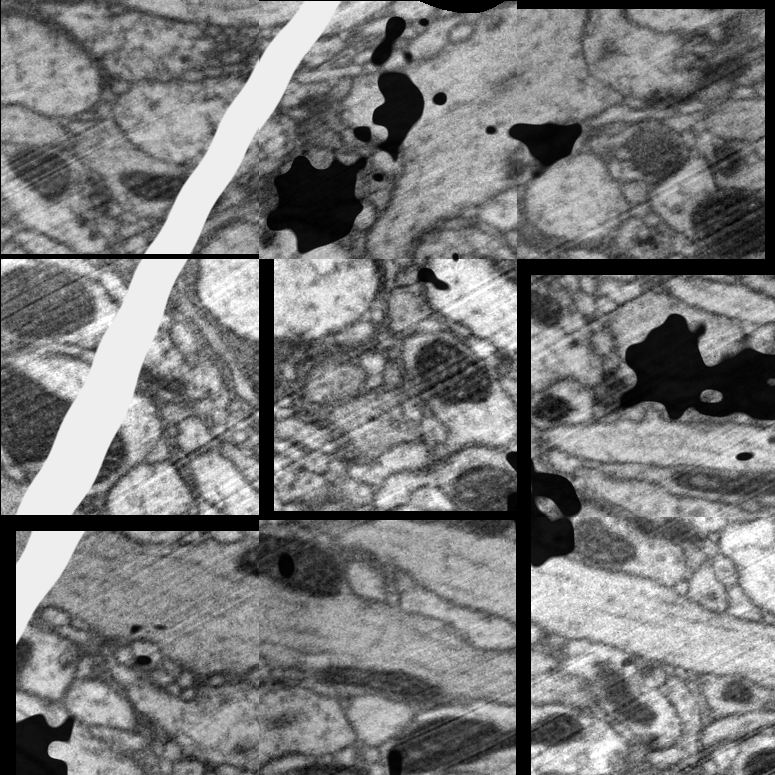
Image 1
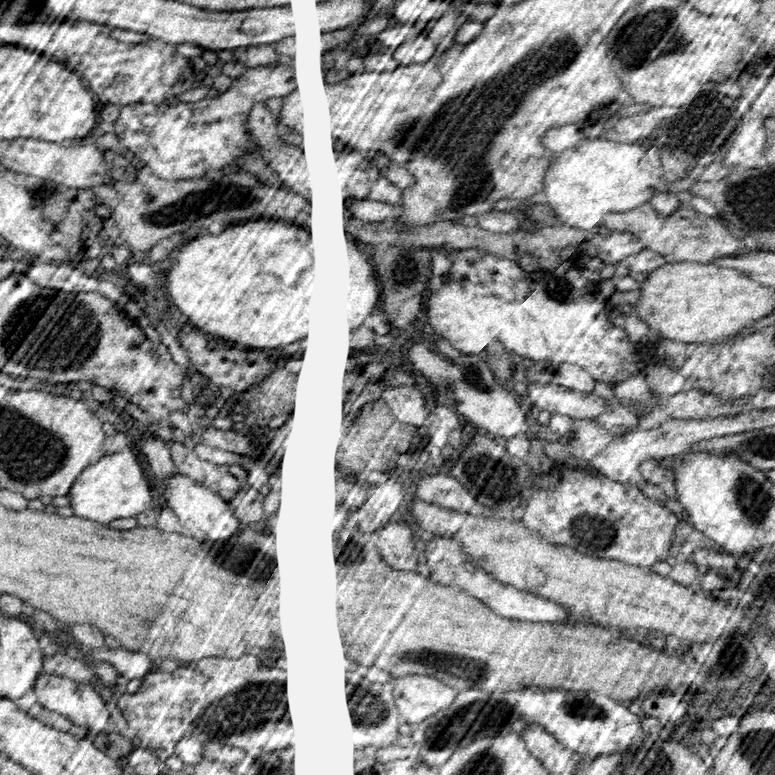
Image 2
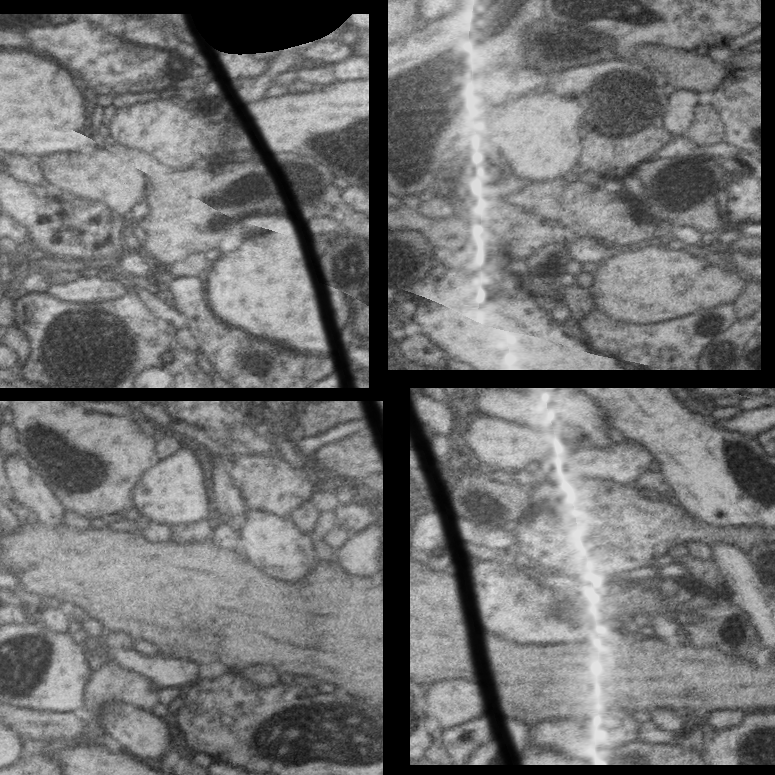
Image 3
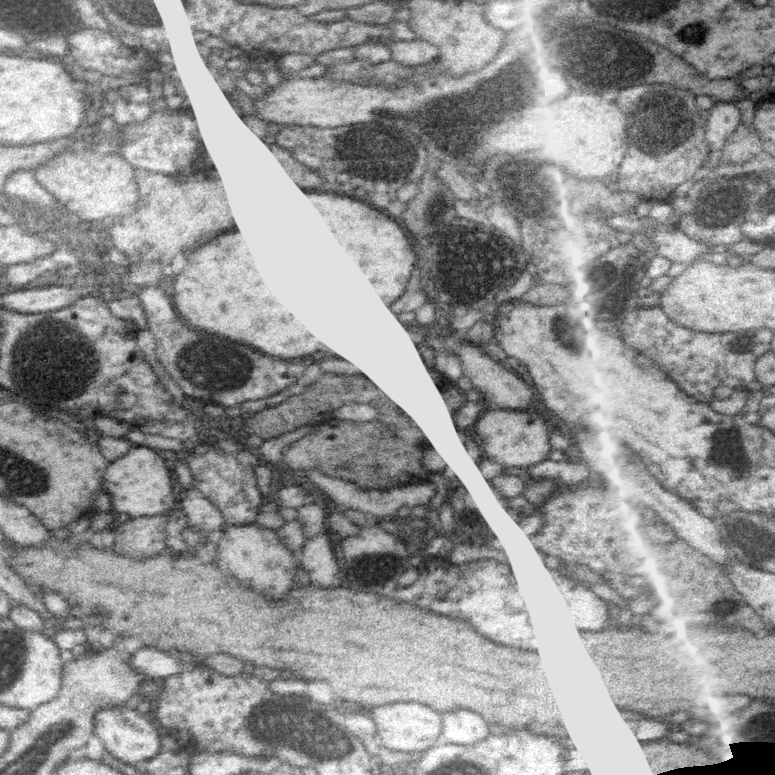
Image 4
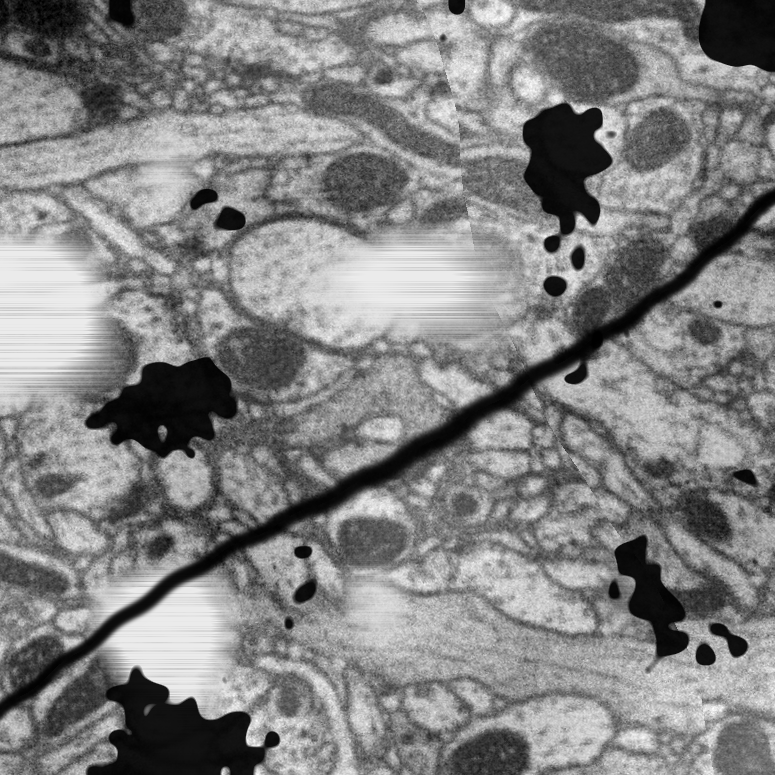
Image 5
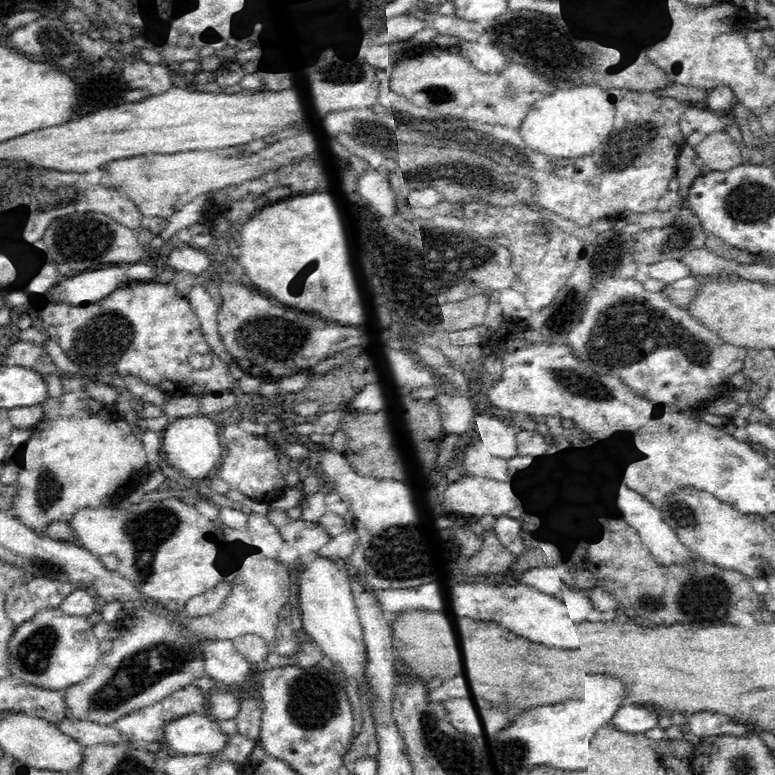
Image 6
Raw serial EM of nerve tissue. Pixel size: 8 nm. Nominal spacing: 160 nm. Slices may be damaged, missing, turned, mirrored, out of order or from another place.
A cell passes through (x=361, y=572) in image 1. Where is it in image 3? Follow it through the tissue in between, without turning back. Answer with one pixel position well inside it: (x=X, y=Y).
(x=435, y=536)

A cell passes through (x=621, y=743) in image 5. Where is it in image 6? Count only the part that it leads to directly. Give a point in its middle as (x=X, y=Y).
(x=633, y=719)

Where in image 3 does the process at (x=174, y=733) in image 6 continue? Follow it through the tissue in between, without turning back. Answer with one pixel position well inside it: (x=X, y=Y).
(x=139, y=730)

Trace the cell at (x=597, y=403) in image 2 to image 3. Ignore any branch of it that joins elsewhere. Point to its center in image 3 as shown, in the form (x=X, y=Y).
(x=526, y=407)

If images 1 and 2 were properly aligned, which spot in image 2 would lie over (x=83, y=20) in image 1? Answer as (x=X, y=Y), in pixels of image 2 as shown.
(x=85, y=47)

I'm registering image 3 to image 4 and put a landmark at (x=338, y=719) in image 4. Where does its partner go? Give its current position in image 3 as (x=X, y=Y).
(x=378, y=721)

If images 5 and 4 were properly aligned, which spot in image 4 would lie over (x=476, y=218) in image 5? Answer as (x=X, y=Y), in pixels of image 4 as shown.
(x=498, y=218)

